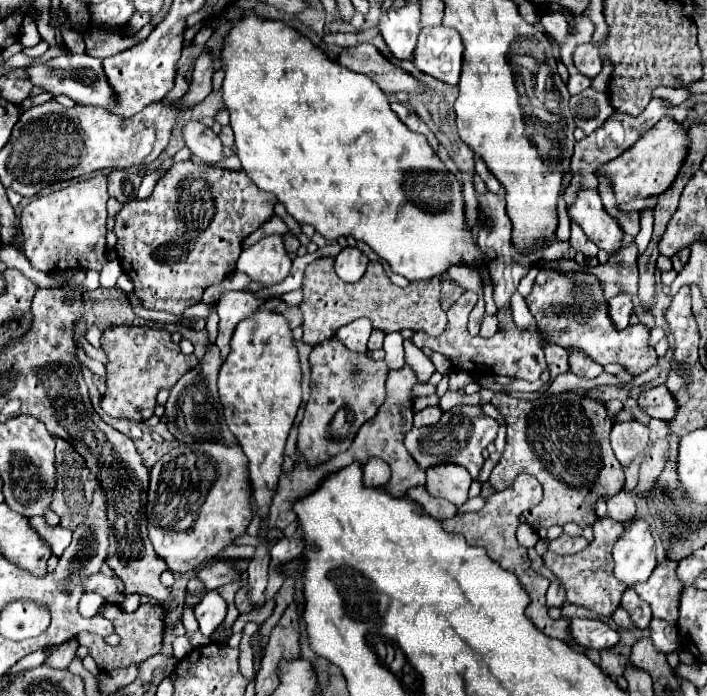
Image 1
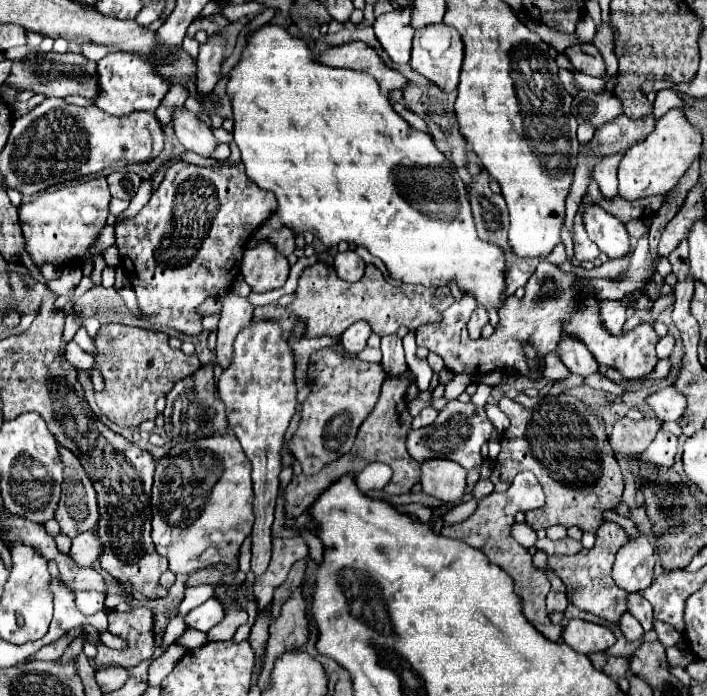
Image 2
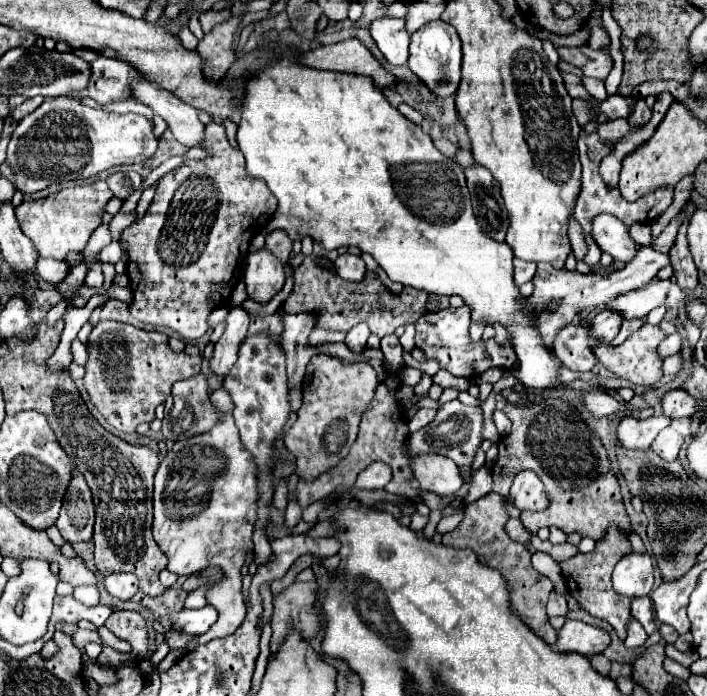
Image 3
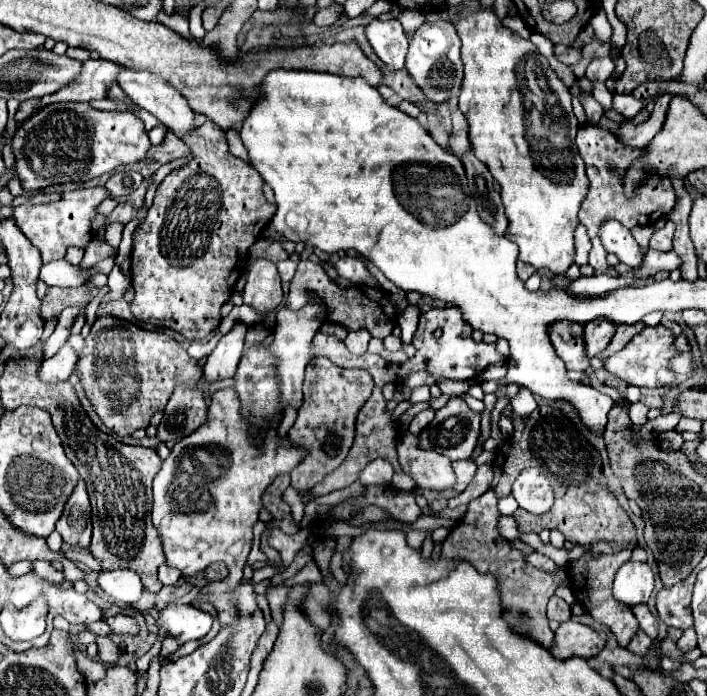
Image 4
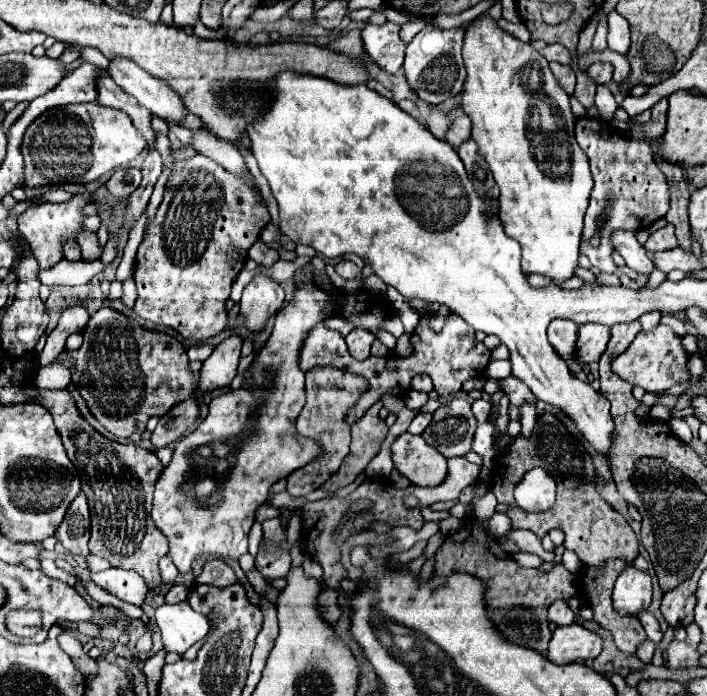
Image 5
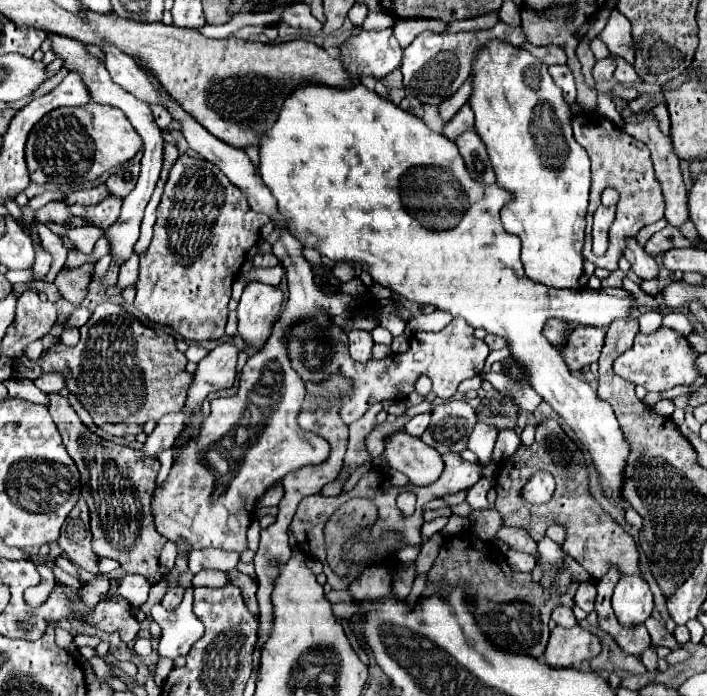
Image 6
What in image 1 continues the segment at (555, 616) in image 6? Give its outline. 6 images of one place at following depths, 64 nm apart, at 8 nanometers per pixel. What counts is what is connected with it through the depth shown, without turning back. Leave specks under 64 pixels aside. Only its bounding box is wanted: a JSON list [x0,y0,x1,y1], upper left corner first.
[546,582,566,608]

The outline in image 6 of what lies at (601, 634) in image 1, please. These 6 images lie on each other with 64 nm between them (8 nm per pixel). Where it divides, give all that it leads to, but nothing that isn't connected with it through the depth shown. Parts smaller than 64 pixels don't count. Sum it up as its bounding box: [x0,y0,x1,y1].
[544,626,600,668]

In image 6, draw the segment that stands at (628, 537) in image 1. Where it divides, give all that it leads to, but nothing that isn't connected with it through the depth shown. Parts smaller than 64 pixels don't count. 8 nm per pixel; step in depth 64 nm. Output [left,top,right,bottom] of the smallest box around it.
[612,576,654,628]

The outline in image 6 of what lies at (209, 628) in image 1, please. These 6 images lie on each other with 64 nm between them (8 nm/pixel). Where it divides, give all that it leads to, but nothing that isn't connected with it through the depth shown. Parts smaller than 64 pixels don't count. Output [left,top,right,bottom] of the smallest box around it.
[152,592,204,658]

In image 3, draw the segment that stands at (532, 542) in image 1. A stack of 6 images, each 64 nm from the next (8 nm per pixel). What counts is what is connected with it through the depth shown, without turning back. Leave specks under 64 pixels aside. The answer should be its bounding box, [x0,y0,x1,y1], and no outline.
[504,518,530,544]

